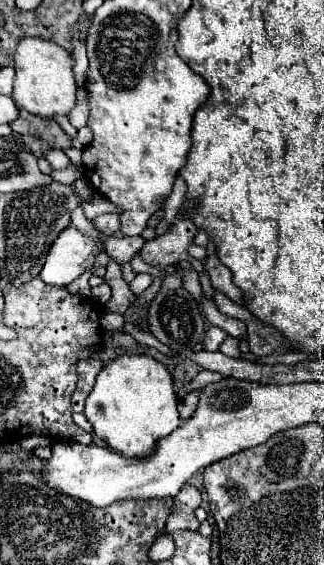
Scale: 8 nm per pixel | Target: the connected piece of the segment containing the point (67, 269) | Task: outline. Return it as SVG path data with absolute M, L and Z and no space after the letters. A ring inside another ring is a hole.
M68 226L52 244L40 278L46 284L66 286L86 272L102 252L102 240L82 236L74 226Z

